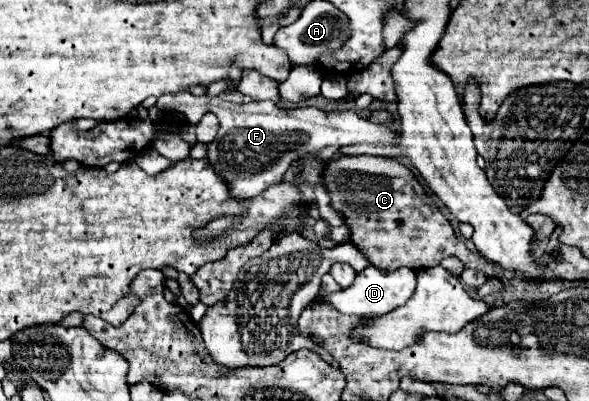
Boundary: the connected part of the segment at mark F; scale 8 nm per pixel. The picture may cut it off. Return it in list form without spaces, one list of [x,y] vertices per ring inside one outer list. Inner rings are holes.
[[[190,92],[166,94],[156,104],[162,112],[180,110],[188,120],[200,120],[206,112],[212,112],[220,120],[220,132],[212,144],[208,144],[208,160],[222,176],[236,198],[252,198],[264,192],[268,186],[282,182],[284,172],[298,158],[330,158],[340,146],[362,142],[390,142],[396,144],[400,136],[386,126],[378,126],[360,118],[356,112],[322,112],[318,108],[294,108],[284,110],[274,102],[250,102],[236,104],[222,100],[220,96],[192,96]]]

